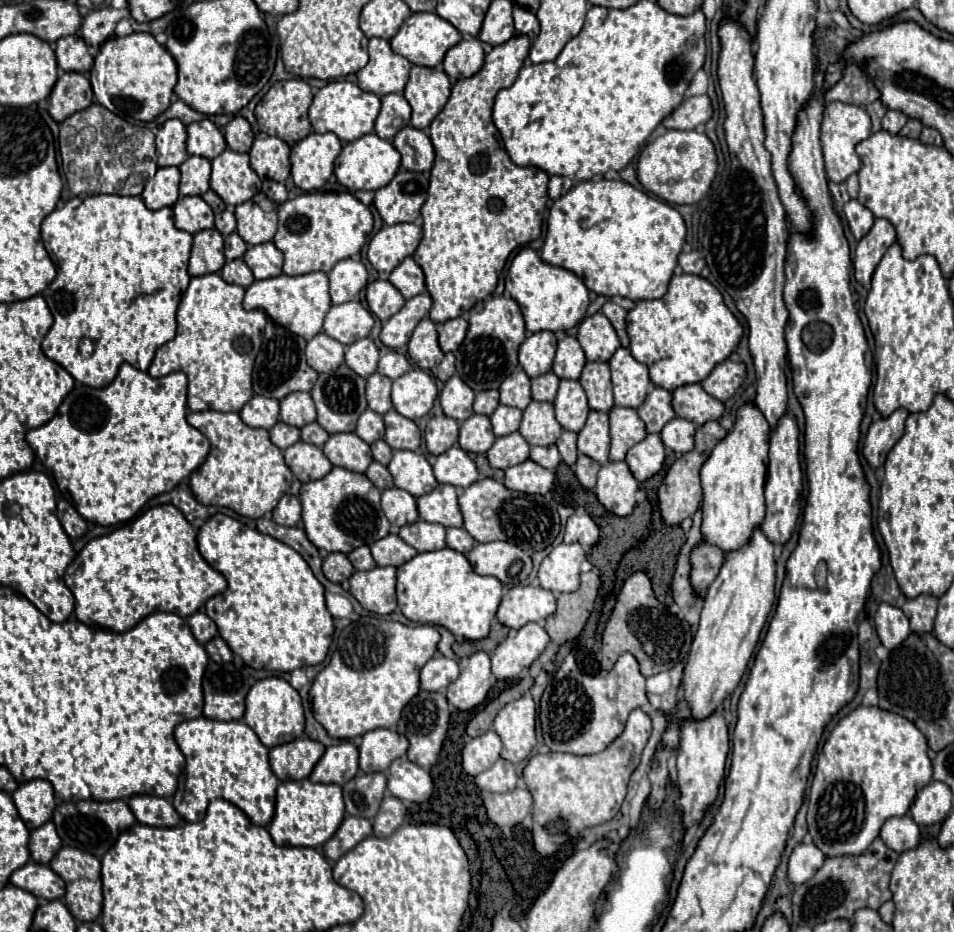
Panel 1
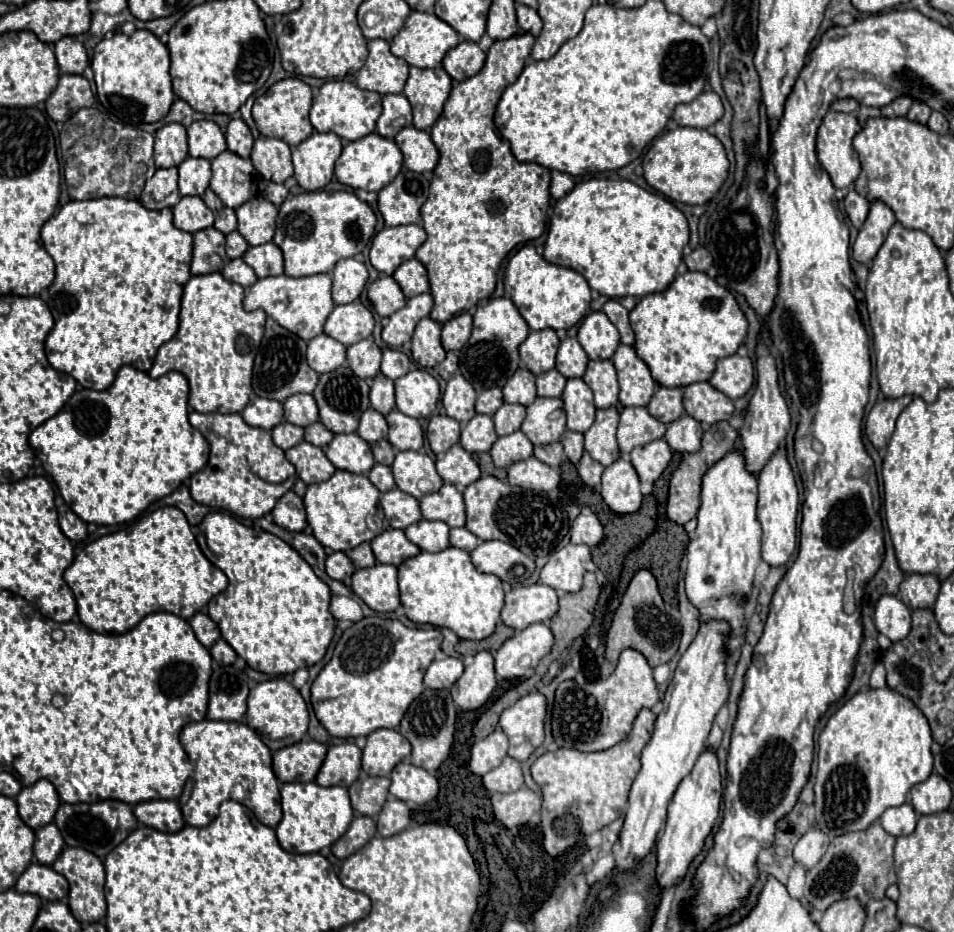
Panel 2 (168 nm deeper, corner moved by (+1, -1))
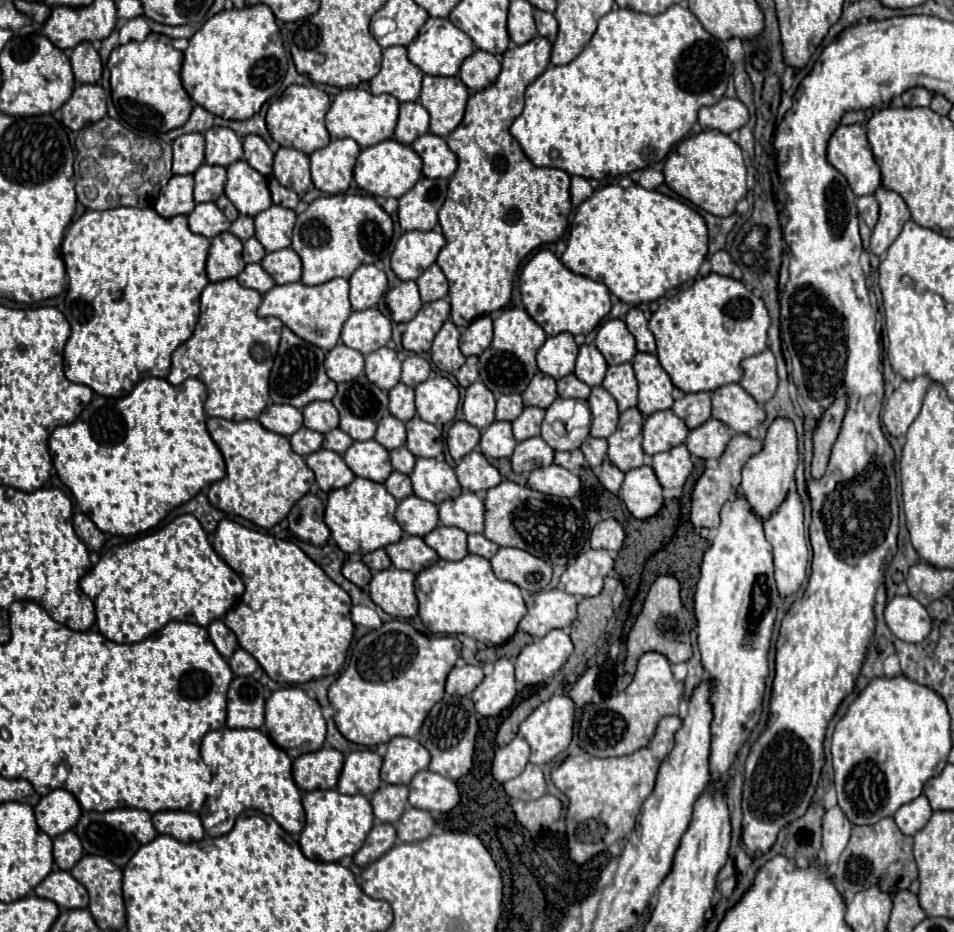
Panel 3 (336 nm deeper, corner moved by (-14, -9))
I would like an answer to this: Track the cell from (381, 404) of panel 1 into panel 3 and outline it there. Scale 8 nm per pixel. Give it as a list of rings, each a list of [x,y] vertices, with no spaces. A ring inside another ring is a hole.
[[[396,384],[390,392],[390,412],[392,416],[396,416],[402,422],[408,422],[414,414],[416,414],[416,406],[414,406],[414,388],[406,386],[406,384]]]

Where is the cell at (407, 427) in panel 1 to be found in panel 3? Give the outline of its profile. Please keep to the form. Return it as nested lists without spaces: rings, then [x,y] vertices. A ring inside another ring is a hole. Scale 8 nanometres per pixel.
[[[414,416],[410,422],[406,422],[406,432],[408,432],[406,446],[416,458],[436,458],[442,454],[444,448],[442,432],[434,424]]]

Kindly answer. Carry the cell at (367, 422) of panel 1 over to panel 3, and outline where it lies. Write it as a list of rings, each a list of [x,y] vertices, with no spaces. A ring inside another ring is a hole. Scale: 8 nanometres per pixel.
[[[388,416],[378,424],[376,436],[374,436],[386,450],[394,450],[406,444],[406,430],[404,430],[404,422]]]

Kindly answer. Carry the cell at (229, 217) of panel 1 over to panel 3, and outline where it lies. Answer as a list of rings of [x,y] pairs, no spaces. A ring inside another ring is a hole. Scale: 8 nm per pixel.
[[[238,216],[238,220],[232,222],[230,232],[240,240],[248,240],[254,236],[254,220],[250,216]]]

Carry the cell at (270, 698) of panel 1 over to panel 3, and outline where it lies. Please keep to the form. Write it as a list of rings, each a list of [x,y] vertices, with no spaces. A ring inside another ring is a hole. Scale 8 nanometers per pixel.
[[[290,686],[272,692],[272,696],[266,700],[266,732],[282,750],[288,752],[288,756],[296,758],[300,754],[316,752],[322,748],[326,738],[326,722],[322,718],[320,704],[302,688]]]

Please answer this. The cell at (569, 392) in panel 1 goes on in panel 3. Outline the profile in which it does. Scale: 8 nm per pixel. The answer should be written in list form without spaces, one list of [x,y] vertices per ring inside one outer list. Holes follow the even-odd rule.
[[[594,386],[588,404],[592,410],[590,434],[596,438],[608,438],[618,428],[620,412],[616,400],[602,386]]]

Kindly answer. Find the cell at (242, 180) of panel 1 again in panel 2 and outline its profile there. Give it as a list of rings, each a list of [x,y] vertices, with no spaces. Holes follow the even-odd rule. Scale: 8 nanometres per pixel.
[[[225,150],[211,160],[211,166],[213,178],[209,188],[223,200],[225,206],[239,208],[255,196],[259,174],[249,158],[241,158]]]

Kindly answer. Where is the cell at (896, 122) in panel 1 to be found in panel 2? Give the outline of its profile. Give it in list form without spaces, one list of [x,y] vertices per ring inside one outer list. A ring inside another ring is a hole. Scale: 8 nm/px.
[[[899,96],[895,102],[891,102],[889,106],[881,108],[881,114],[885,118],[903,118],[909,112],[911,104],[913,104],[913,100],[909,96]]]

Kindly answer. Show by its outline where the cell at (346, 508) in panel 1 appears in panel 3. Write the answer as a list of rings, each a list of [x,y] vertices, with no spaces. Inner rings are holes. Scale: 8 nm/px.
[[[354,478],[352,484],[348,484],[346,488],[334,490],[328,496],[324,520],[342,552],[368,554],[388,544],[394,544],[402,538],[402,528],[394,518],[396,506],[398,506],[396,498],[386,490],[384,484],[378,484],[366,478]]]

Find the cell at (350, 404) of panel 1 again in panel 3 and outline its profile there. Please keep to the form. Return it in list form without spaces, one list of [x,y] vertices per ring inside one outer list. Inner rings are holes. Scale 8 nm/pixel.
[[[364,374],[352,382],[338,384],[338,392],[332,398],[332,404],[340,412],[340,428],[352,436],[352,440],[370,440],[384,416],[388,416],[388,394],[374,386]]]

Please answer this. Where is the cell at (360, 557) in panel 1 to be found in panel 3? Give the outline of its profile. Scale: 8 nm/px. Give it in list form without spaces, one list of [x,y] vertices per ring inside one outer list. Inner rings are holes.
[[[380,548],[380,550],[374,550],[374,552],[364,554],[364,556],[362,556],[362,562],[364,562],[364,564],[368,564],[368,568],[370,568],[370,570],[374,570],[374,572],[378,572],[378,570],[386,570],[386,568],[390,568],[390,566],[392,566],[392,562],[390,562],[388,554],[386,554],[382,548]]]

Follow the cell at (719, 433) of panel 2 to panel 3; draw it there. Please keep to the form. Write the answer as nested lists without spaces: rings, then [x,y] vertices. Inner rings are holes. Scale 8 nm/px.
[[[734,436],[730,440],[730,444],[726,446],[722,458],[720,458],[720,466],[714,470],[706,470],[700,480],[694,486],[692,492],[692,512],[690,512],[690,520],[694,524],[696,530],[700,528],[716,528],[720,524],[720,510],[726,504],[726,500],[734,498],[740,490],[740,472],[744,468],[744,464],[748,462],[750,456],[754,456],[756,452],[760,452],[762,448],[762,440],[750,438],[750,436]]]

